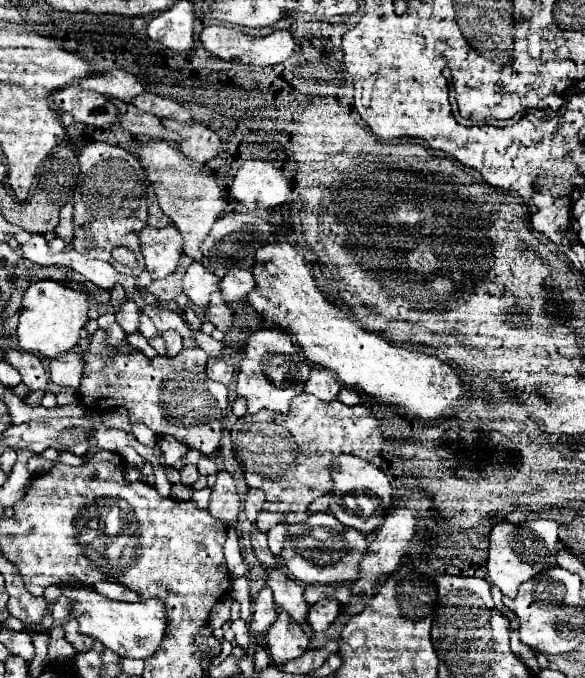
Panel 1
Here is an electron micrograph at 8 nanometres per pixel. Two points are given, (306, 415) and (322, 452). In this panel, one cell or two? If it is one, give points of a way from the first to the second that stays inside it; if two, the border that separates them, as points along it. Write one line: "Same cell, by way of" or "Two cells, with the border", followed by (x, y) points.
Same cell, by way of (312, 412)

